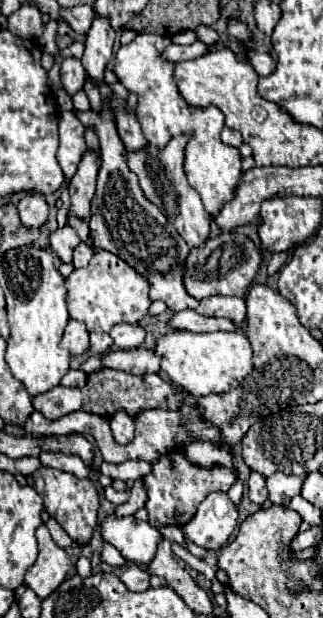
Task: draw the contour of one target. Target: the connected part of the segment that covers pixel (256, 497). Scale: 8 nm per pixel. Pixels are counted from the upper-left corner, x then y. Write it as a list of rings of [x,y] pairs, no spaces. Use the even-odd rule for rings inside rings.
[[[252,472],[250,478],[248,478],[248,498],[254,504],[262,504],[268,498],[268,490],[266,490],[264,476],[260,476],[258,472]]]

